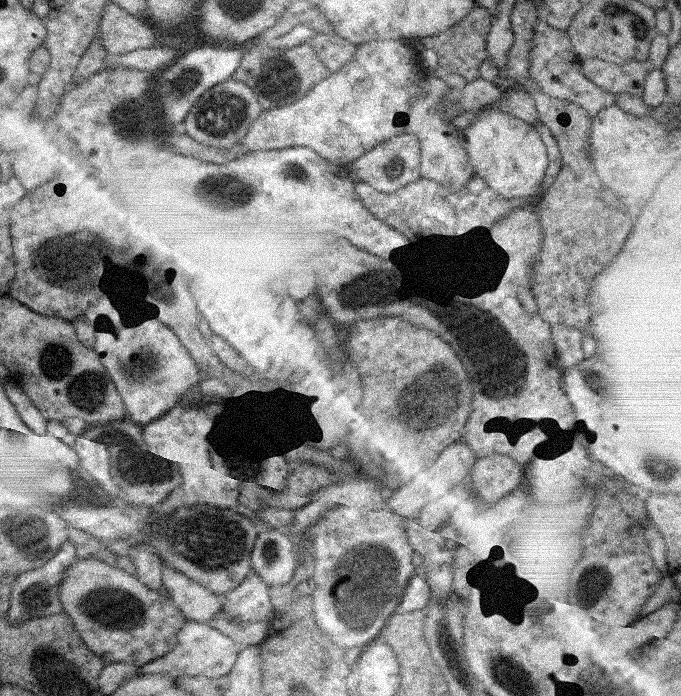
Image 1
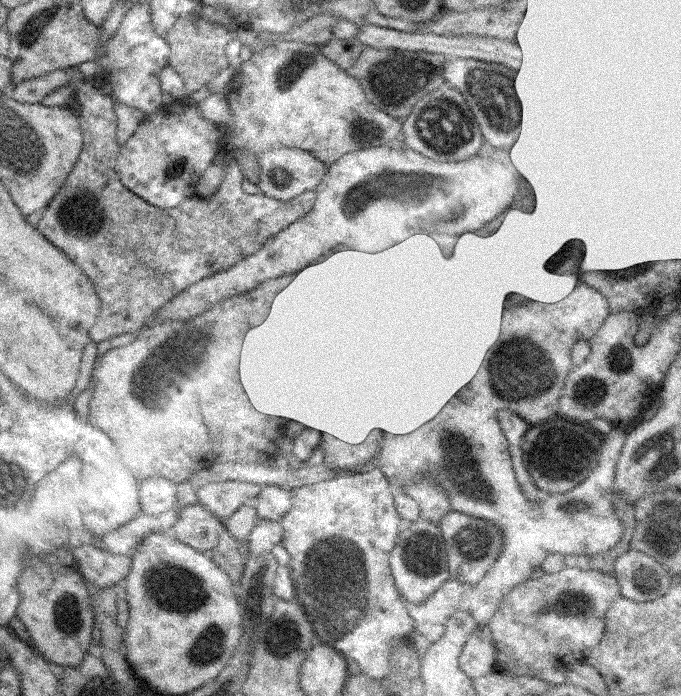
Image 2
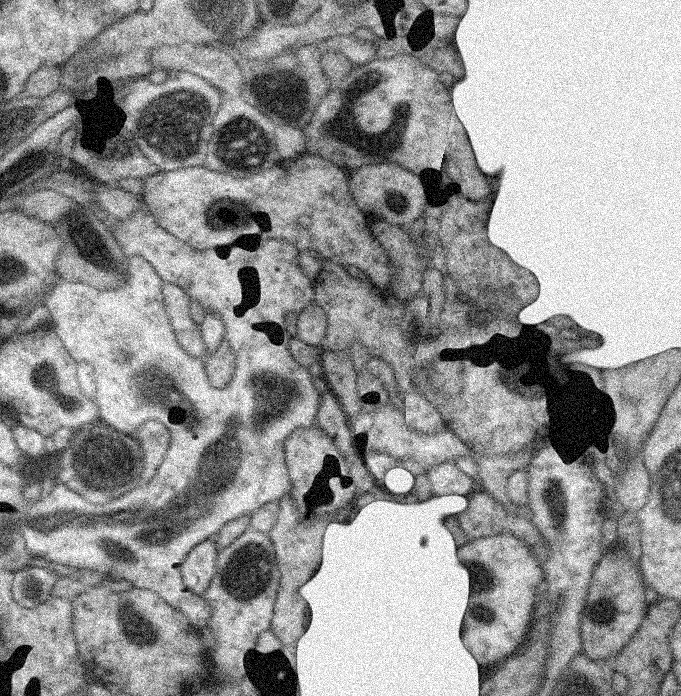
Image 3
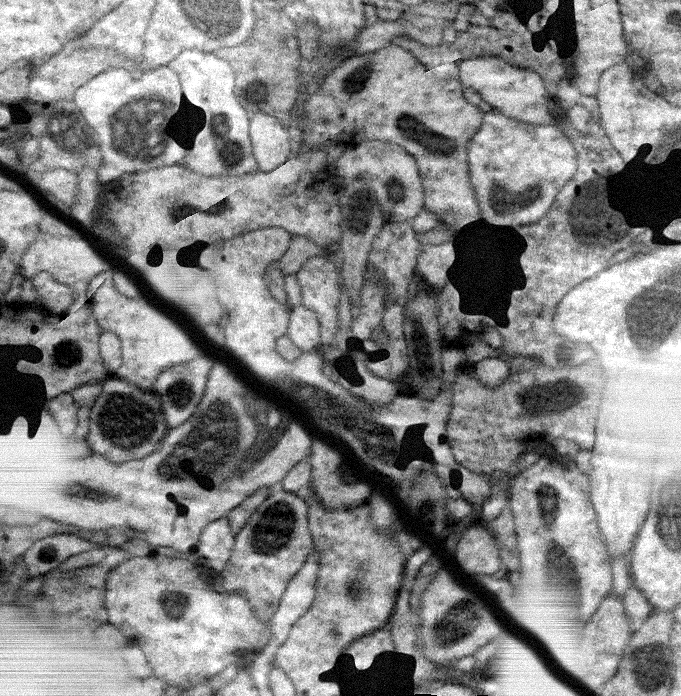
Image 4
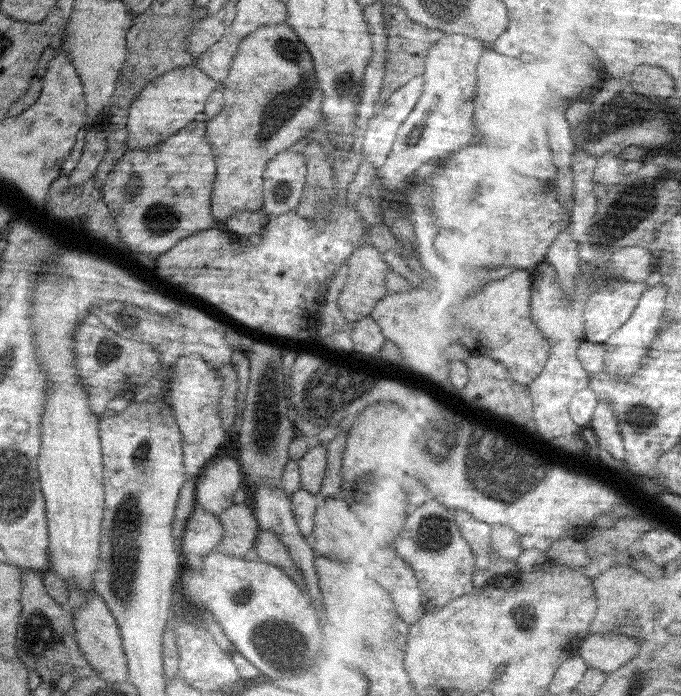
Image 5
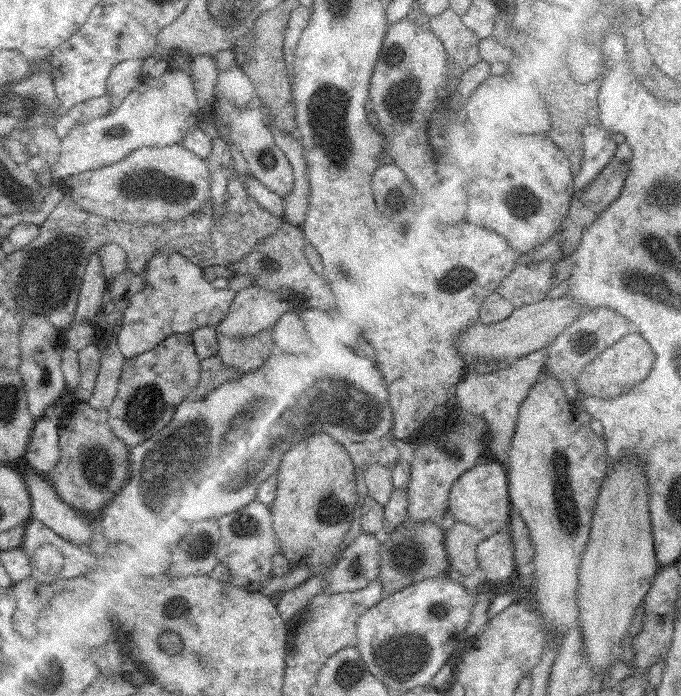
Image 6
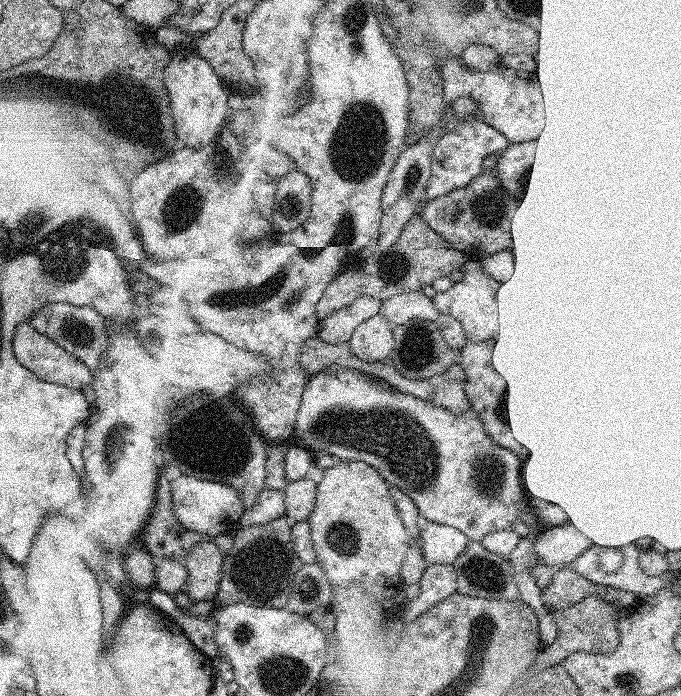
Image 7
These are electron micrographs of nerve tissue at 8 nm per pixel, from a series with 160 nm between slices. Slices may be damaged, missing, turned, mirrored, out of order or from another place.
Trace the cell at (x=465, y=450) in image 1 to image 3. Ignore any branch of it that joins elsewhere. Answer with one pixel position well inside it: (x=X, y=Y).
(x=453, y=488)

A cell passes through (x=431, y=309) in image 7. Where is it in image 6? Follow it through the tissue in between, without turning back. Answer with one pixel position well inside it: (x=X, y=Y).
(x=254, y=310)

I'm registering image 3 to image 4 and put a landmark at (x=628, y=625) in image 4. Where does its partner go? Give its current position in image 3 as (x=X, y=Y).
(x=631, y=604)

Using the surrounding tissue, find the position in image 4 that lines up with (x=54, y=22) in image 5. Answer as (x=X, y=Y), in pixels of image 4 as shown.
(x=629, y=7)

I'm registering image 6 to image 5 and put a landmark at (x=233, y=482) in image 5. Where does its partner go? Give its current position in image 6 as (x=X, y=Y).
(x=463, y=497)

